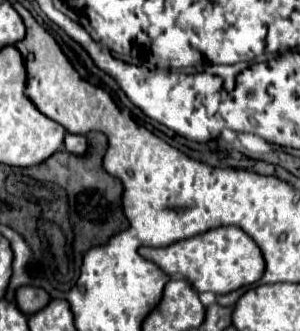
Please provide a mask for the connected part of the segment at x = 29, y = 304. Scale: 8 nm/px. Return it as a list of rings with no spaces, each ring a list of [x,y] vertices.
[[[26,285],[26,287],[20,287],[20,289],[18,289],[16,301],[18,301],[20,309],[22,309],[26,315],[34,315],[34,313],[38,313],[40,309],[44,309],[44,307],[50,303],[50,295],[48,295],[42,287]]]

